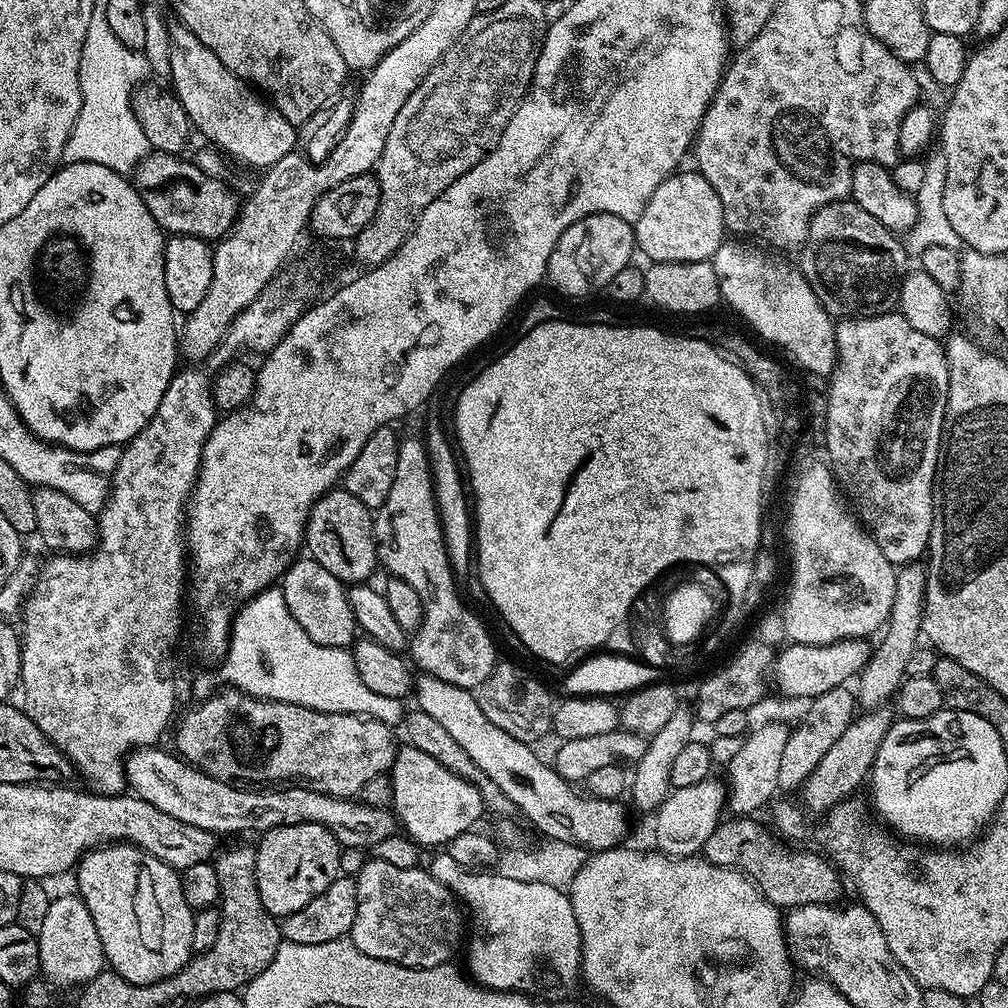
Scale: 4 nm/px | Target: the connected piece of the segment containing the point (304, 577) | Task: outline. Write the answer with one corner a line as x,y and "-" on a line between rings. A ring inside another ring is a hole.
297,558
284,571
282,587
290,614
318,646
351,649
358,639
358,625
348,601
348,588
326,566
311,558

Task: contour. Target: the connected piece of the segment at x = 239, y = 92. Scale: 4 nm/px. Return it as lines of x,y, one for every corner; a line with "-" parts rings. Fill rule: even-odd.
176,22
168,29
170,36
170,70
172,78
170,81
171,91
174,93
181,106
186,110
191,127
196,128
205,136
207,143
212,148
219,150
225,157
233,156
240,164
249,164
252,168
260,168
259,170
267,170
270,166
274,166
274,162
278,162
278,158
286,158
286,154
290,154
297,147
297,125
289,124
287,118
280,113
279,110
272,107
271,103
259,91
253,90
245,81
233,74
230,70
226,70
226,66
222,66
222,62
218,62
218,54
214,54
214,50
210,50
206,46
202,46
202,42
198,42
198,38
194,38
194,34
190,34
190,30
184,24

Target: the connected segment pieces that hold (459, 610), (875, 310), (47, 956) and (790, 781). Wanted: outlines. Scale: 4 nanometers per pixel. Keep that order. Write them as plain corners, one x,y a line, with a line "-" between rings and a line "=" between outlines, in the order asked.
401,439
398,446
398,467
394,470
390,494
386,494
386,502
382,502
382,506
375,509
372,525
377,561
385,568
385,573
402,578
407,584
414,586
414,590
418,590
418,598
422,598
424,603
424,617
420,628
410,636
411,663
416,663
421,673
438,678
442,682
450,682
454,686
469,690
479,688
496,668
496,648
492,645
492,636
484,629
483,622
468,609
471,607
456,587
456,580
452,576
444,531
440,525
440,511
436,508
436,488
432,485
432,471
423,439
=
850,198
816,209
808,224
808,239
798,255
798,269
833,318
880,316
893,311
900,298
897,281
905,275
904,263
910,259
901,237
=
71,895
50,901
38,927
43,979
49,985
57,984
60,988
68,988
71,984
83,986
106,968
102,942
98,938
98,930
94,930
94,918
90,918
90,910
86,910
79,895
=
841,686
834,690
826,690
826,694
815,696
807,705
804,717
800,720
797,728
793,727
788,733
786,750
782,754
782,763
778,769
778,782
780,788
799,789
810,778
810,774
822,762
822,754
842,738
842,730
846,730
854,719
854,711
858,704
857,697
854,695
851,687

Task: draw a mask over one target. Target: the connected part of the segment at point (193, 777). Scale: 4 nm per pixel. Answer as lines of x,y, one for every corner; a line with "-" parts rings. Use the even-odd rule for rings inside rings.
160,746
138,748
129,755
124,762
127,787
135,795
142,797
146,802
150,802
150,806
158,806
158,810
173,815
180,822
187,822
190,826
198,826
198,830
206,830
217,834
223,834
223,832
256,832
255,834
263,834
278,826
317,824
326,830
330,830
330,834
334,834
334,838
345,849
372,848
375,844
380,844
383,840
388,840
392,836
394,816
388,808
375,808
356,798
327,796
309,788
268,786
263,790
253,790
248,786
237,786
227,780
219,780
213,776
208,776
179,755
173,754
171,751
169,751
170,753
163,752
162,749
163,747

